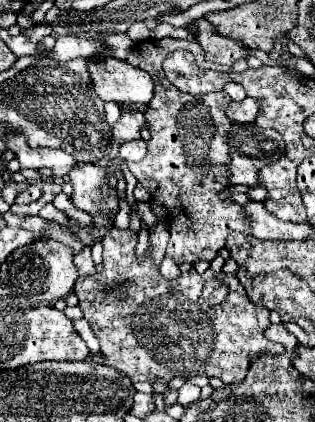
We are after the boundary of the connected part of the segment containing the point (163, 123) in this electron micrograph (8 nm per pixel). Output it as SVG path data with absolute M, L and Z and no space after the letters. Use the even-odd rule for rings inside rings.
M175 38L147 40L147 42L141 42L139 46L135 46L133 52L127 56L127 64L137 66L137 68L149 72L149 76L151 76L153 82L155 82L155 96L153 96L153 100L151 100L151 102L147 104L147 108L145 108L145 120L147 120L147 124L149 124L149 128L151 128L151 140L147 142L147 154L145 154L145 158L143 158L139 164L133 164L133 162L131 162L131 164L129 164L129 170L131 170L133 176L139 180L139 184L141 184L145 190L149 190L151 200L157 202L159 206L165 206L165 208L167 208L167 224L169 224L169 230L171 230L171 238L169 238L169 244L167 244L167 256L171 256L175 262L193 262L193 260L197 260L197 258L213 260L213 258L219 254L219 250L225 246L225 238L227 238L229 232L233 232L233 230L239 230L239 232L247 230L247 216L245 216L245 212L243 212L243 206L233 204L231 200L223 200L223 202L219 200L219 192L225 190L225 188L229 188L229 184L227 184L227 132L229 132L229 128L231 128L231 120L227 120L225 110L227 110L227 104L231 102L231 98L229 98L229 94L225 94L225 92L205 94L205 96L183 94L181 90L177 90L177 88L163 76L161 64L163 64L163 60L167 58L167 54L171 54L171 52L177 50L177 48L185 48L185 46L179 46L179 42L181 42L181 40L175 40Z

